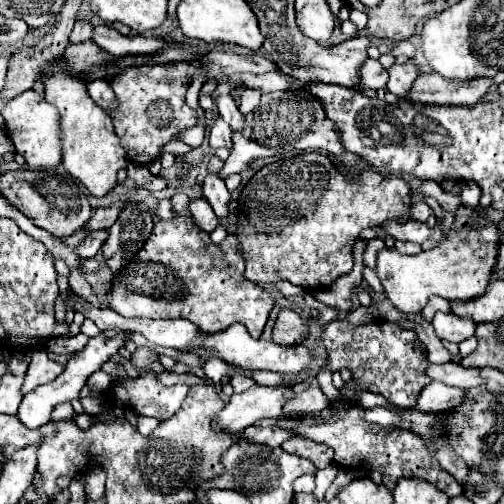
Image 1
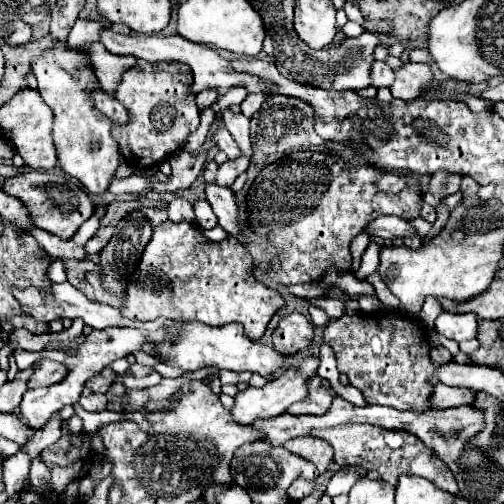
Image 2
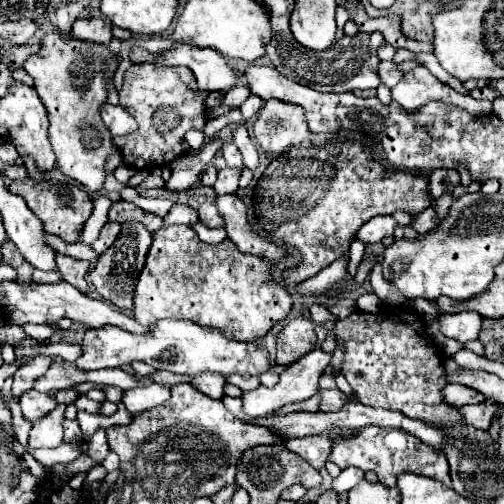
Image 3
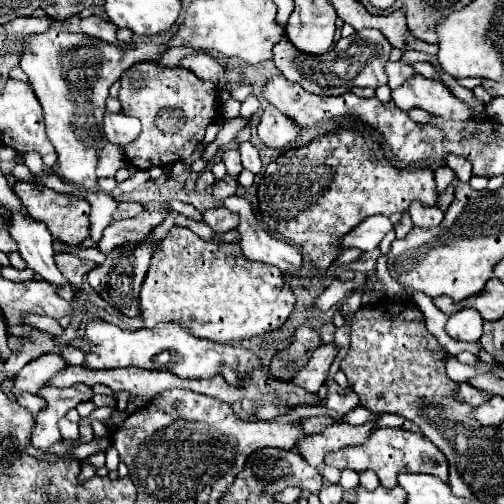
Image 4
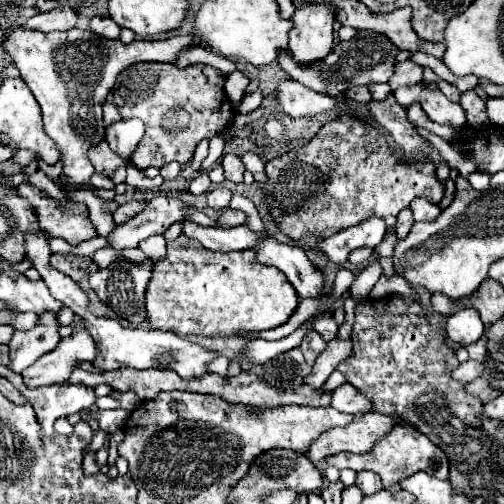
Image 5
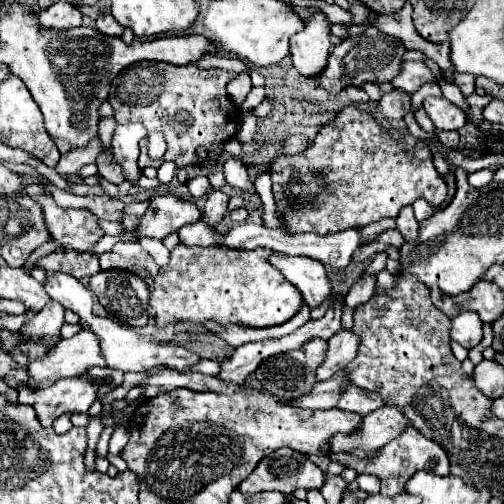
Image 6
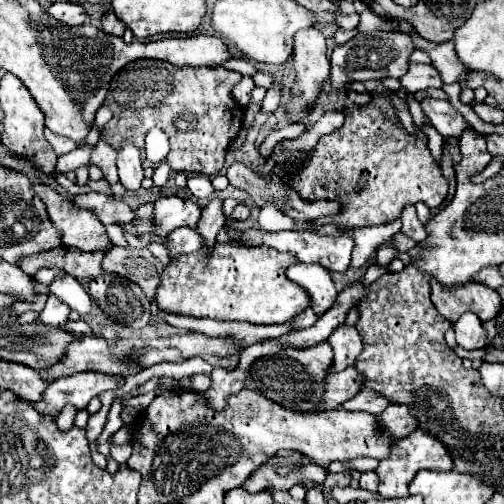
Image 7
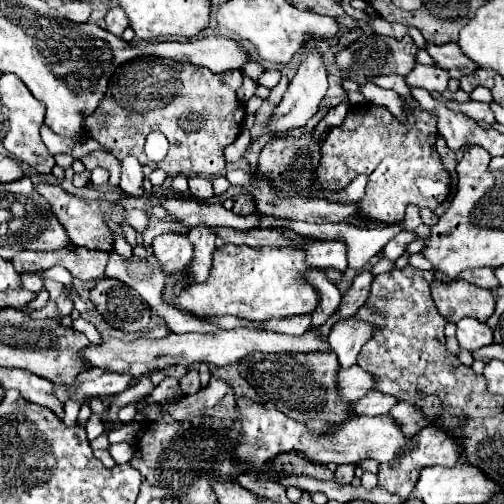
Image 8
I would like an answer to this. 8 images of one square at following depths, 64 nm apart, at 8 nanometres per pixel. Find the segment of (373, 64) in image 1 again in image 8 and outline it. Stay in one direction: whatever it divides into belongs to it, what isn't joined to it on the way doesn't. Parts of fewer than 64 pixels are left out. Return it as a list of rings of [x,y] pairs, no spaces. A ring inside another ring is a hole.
[[[416,64],[416,68],[406,76],[406,84],[412,88],[424,88],[428,92],[444,92],[448,86],[448,72],[440,66]]]

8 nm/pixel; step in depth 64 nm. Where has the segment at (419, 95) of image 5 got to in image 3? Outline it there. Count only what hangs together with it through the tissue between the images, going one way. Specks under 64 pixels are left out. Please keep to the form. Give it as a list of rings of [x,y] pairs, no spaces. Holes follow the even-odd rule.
[[[424,66],[406,72],[398,86],[392,88],[392,98],[406,110],[418,110],[428,102],[444,102],[454,108],[464,108],[472,116],[482,116],[486,108],[492,108],[492,102],[488,100],[474,100],[472,96],[454,92]]]

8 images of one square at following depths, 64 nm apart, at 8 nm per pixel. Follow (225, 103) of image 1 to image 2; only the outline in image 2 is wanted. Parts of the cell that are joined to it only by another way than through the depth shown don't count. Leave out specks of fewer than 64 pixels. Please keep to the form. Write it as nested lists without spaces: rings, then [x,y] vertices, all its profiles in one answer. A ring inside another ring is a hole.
[[[230,108],[228,110],[222,110],[222,122],[226,124],[228,132],[234,136],[236,144],[240,146],[240,150],[252,158],[254,150],[252,150],[252,144],[250,144],[250,120],[242,114],[234,114]]]

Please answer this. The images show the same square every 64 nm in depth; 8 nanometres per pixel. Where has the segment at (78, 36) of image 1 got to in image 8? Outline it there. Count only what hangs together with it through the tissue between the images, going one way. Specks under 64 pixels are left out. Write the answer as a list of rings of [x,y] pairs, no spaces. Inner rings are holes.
[[[110,8],[110,12],[106,14],[106,30],[116,34],[116,36],[122,36],[122,32],[128,28],[128,16],[124,16],[124,10],[122,8]]]

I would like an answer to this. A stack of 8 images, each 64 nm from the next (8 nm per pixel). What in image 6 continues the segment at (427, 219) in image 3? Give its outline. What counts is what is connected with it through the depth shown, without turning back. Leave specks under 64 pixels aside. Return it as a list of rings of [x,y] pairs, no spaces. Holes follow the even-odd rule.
[[[416,200],[414,204],[412,204],[412,208],[414,208],[414,214],[416,214],[416,220],[418,222],[422,222],[422,220],[426,220],[426,218],[430,218],[432,214],[434,214],[434,208],[426,202],[426,200]]]

